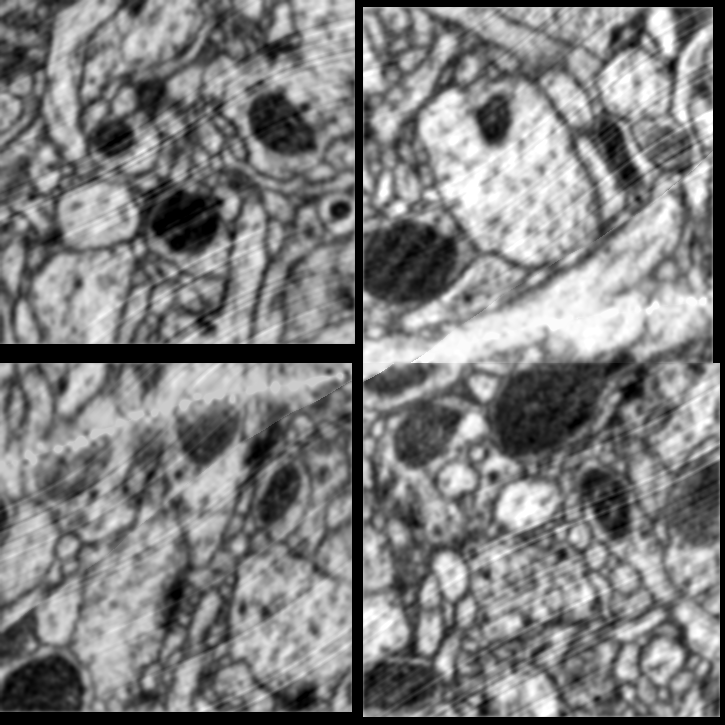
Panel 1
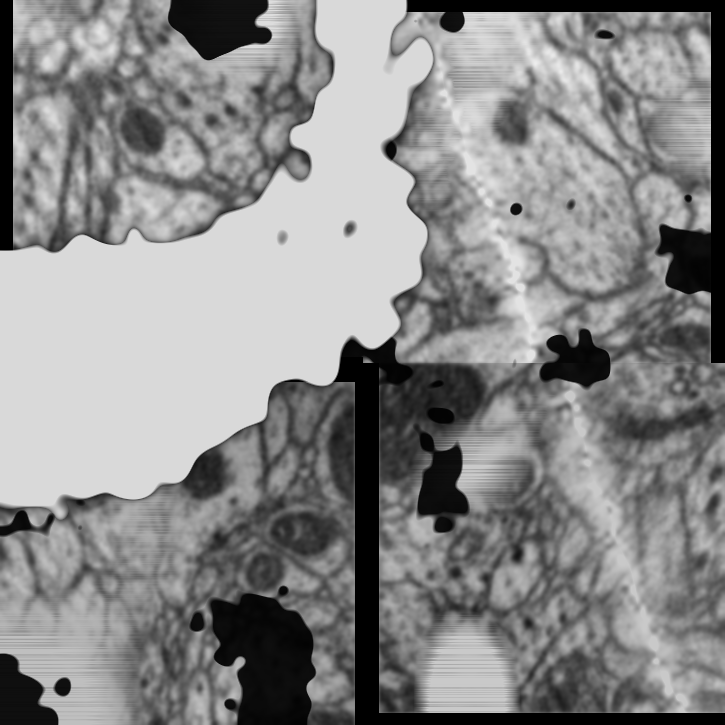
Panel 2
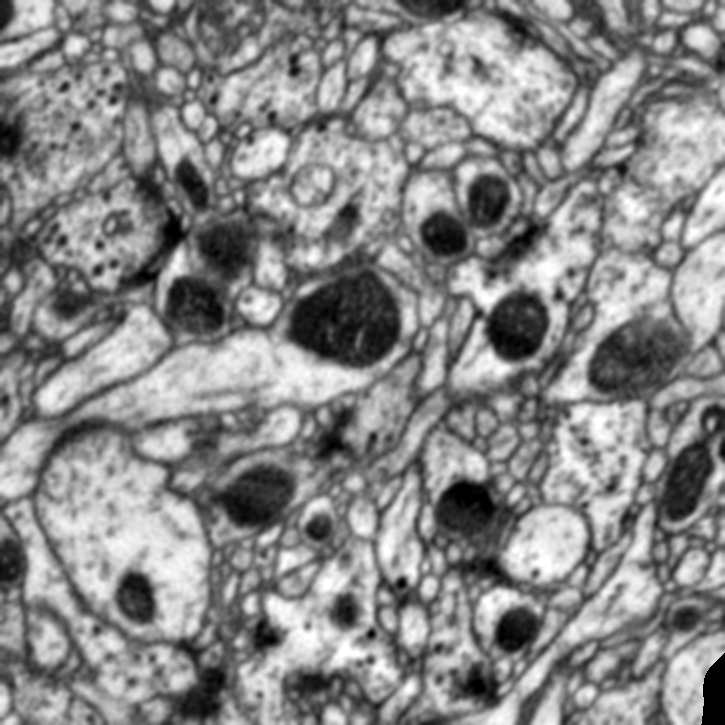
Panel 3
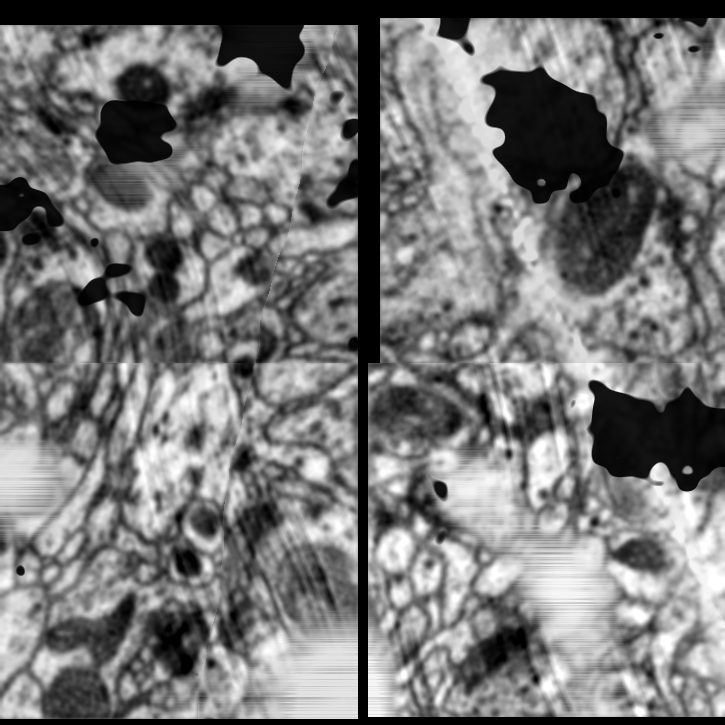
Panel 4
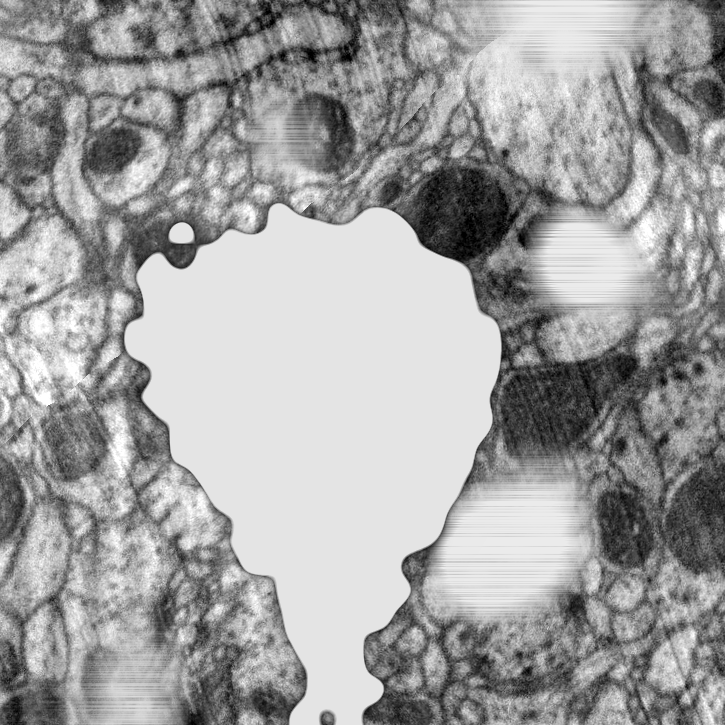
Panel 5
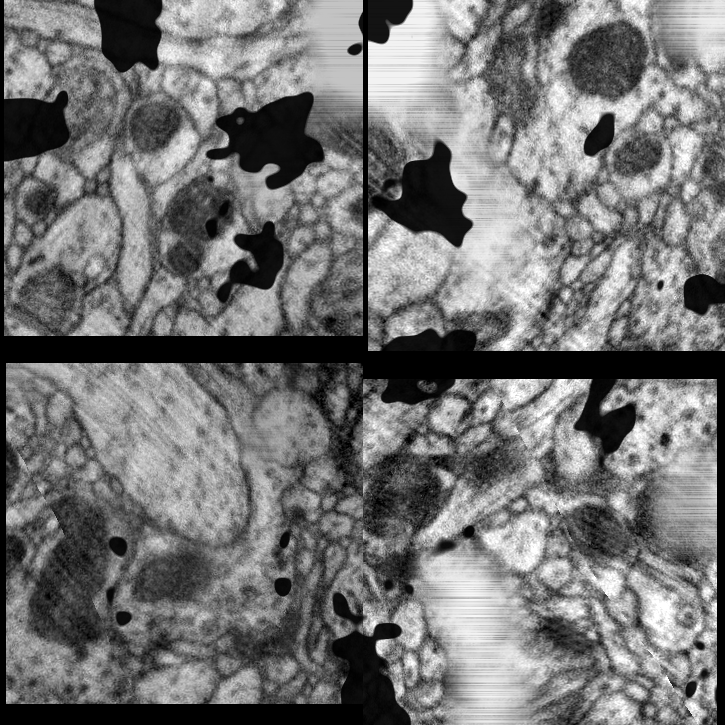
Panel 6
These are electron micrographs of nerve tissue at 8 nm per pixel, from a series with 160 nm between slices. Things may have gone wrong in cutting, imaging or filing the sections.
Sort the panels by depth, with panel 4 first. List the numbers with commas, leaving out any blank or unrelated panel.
4, 6, 5, 1, 3, 2

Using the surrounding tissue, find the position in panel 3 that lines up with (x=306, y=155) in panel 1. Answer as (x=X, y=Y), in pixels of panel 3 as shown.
(x=330, y=579)

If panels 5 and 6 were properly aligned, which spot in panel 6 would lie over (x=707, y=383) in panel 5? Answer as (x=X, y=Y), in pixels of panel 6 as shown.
(x=656, y=398)

